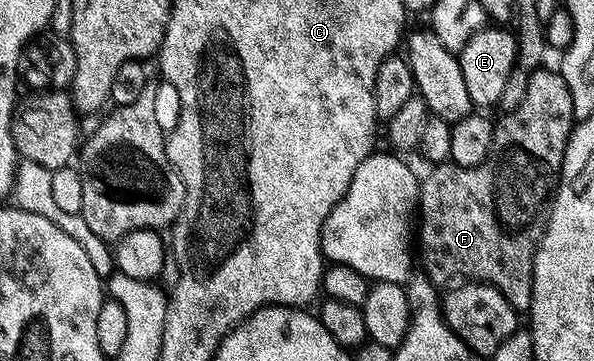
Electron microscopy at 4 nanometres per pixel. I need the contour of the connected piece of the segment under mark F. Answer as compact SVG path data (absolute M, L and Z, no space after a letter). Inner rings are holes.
M541 67L531 70L526 83L526 96L522 98L522 103L514 107L514 111L504 113L501 121L497 120L494 125L494 139L490 147L490 155L478 167L462 167L451 163L436 163L431 166L428 174L423 174L420 181L420 200L418 202L418 253L424 256L422 271L432 280L437 287L444 287L449 284L448 277L455 273L465 273L465 278L476 283L493 285L506 300L510 302L513 309L517 311L528 311L532 307L532 296L534 295L534 258L536 249L540 246L540 241L544 237L544 228L548 226L548 214L550 212L550 202L553 200L556 187L560 183L560 169L564 165L564 152L568 146L568 140L574 128L576 116L574 115L574 103L570 99L570 87L566 87L566 79L555 68Z

